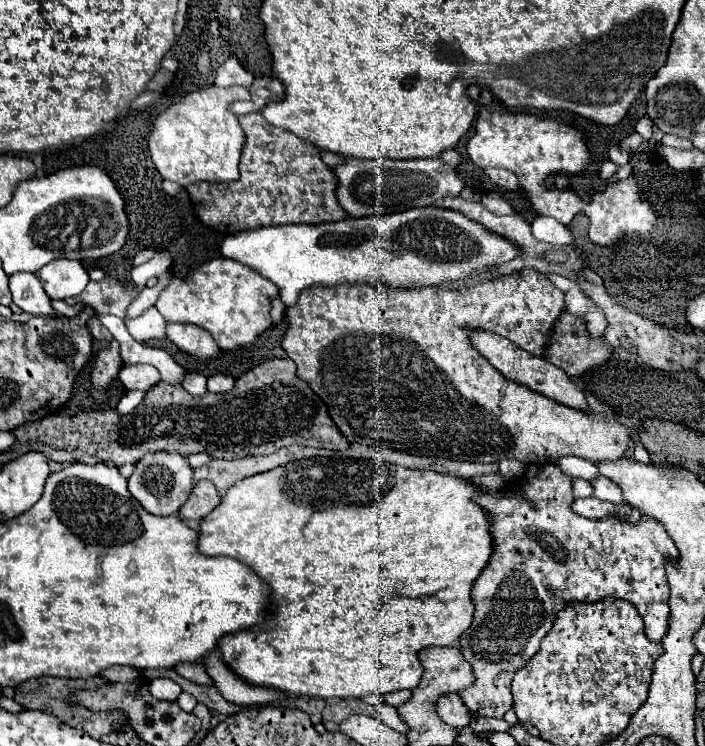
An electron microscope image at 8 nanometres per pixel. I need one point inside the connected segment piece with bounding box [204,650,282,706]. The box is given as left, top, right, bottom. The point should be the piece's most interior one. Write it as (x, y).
(234, 689)

